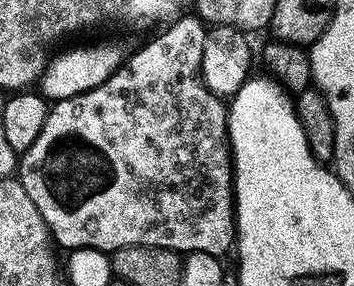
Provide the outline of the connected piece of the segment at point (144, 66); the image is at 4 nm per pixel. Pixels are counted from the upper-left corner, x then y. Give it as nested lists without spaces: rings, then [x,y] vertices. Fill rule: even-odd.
[[[181,16],[170,21],[162,30],[165,31],[158,38],[153,38],[146,46],[139,47],[130,58],[128,55],[117,67],[117,71],[94,90],[54,101],[43,124],[43,132],[39,132],[39,136],[35,136],[35,144],[31,144],[31,148],[27,148],[20,155],[19,180],[27,196],[31,196],[35,208],[39,208],[50,237],[58,247],[61,245],[65,250],[94,247],[97,250],[112,252],[129,246],[153,246],[167,247],[168,250],[175,250],[180,254],[197,251],[222,257],[234,245],[233,156],[229,149],[229,111],[226,103],[218,95],[210,94],[205,89],[205,82],[201,79],[206,23],[196,16]]]

